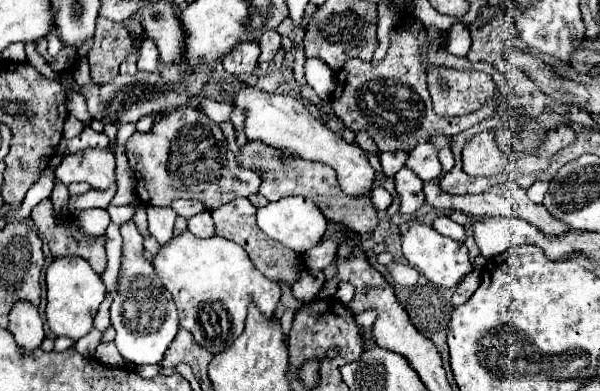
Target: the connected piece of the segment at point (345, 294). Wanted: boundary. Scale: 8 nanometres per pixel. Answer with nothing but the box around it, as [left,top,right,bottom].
[334,282,355,304]

